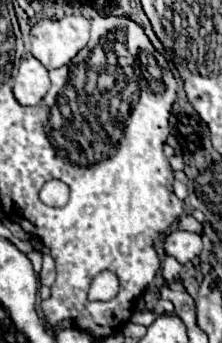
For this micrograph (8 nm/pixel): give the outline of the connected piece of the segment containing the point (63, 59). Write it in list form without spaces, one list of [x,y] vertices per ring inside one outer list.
[[[64,16],[62,20],[44,20],[30,32],[32,56],[48,70],[66,66],[88,42],[90,22],[84,16]]]

